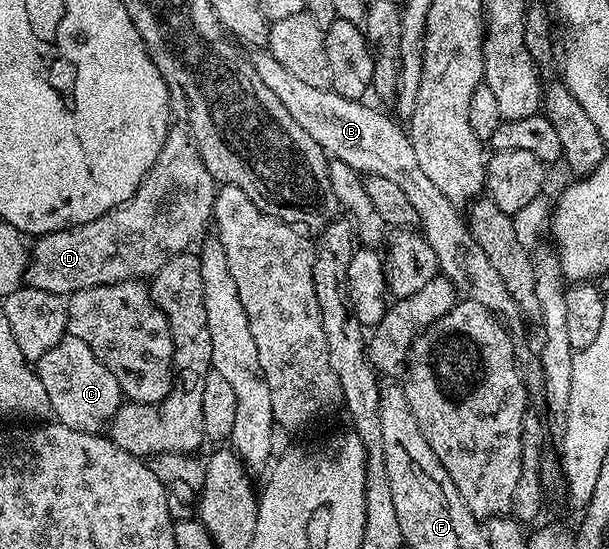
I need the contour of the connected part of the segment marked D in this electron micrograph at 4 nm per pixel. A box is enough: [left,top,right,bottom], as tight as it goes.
[24,127,217,295]

